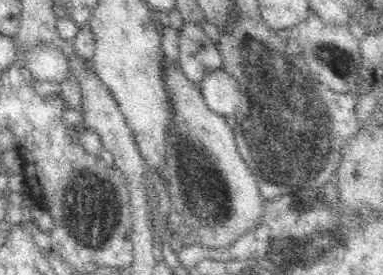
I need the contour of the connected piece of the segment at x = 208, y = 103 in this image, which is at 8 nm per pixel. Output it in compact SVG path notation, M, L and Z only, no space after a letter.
M223 68L205 71L198 87L207 110L218 115L233 115L243 102L237 81Z

